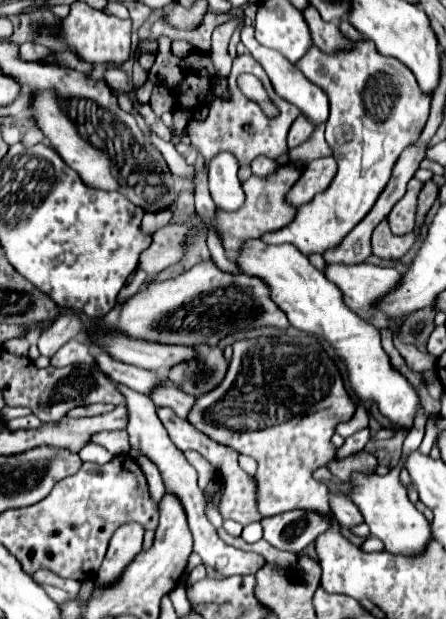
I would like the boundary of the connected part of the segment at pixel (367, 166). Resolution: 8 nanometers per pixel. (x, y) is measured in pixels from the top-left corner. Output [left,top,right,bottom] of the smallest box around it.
[260,38,430,256]

